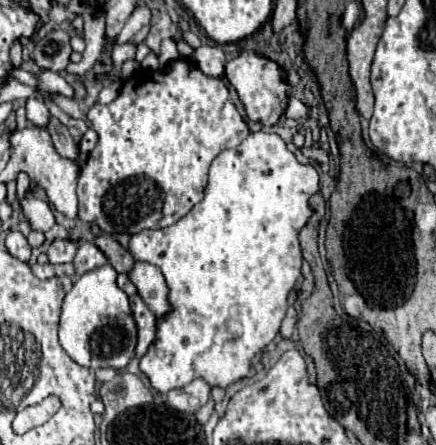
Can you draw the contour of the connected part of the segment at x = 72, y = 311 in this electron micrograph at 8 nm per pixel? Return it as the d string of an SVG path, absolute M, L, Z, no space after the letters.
M110 264L82 274L66 294L60 314L60 344L66 354L86 368L116 368L124 370L136 348L136 322L130 310L130 300L116 286L116 270Z

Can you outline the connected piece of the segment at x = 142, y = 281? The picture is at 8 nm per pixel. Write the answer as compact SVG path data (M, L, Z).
M136 262L136 266L132 268L132 274L128 274L128 276L134 282L134 286L138 288L138 294L142 296L142 300L148 304L148 308L158 318L166 316L172 310L172 306L168 302L168 286L166 286L166 280L158 266L152 266L146 262Z

